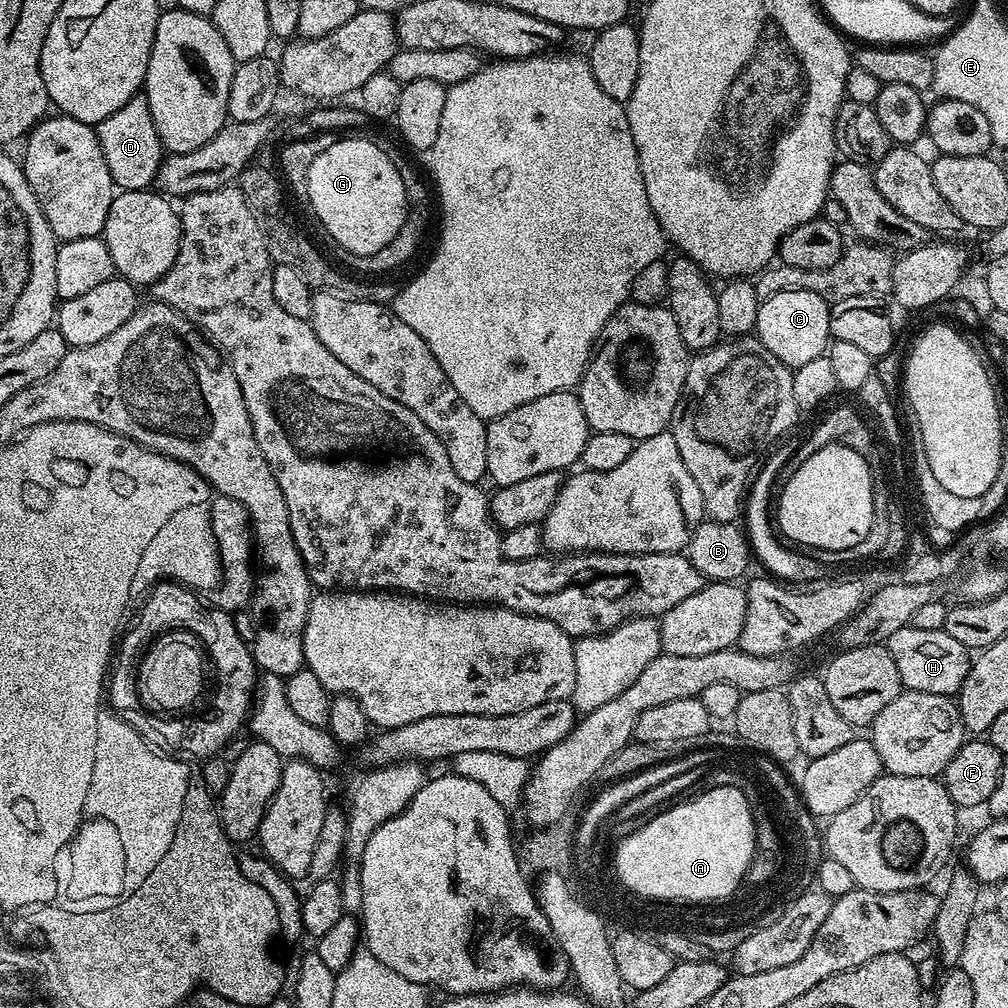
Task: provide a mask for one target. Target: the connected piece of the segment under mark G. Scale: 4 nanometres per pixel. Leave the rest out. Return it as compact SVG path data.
M337 138L334 146L322 150L314 162L310 162L308 175L309 200L311 215L326 226L331 237L351 254L374 255L383 247L393 242L410 211L410 195L405 188L405 177L400 176L398 169L386 154L376 145L375 139L356 140L360 138Z

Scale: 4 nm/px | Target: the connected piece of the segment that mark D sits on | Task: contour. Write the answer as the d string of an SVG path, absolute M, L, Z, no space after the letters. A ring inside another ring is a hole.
M142 94L130 98L122 110L114 110L110 118L95 125L96 137L102 146L110 178L117 189L125 192L143 192L156 182L162 159L162 145L158 130L154 130L154 118L150 118L148 99Z

